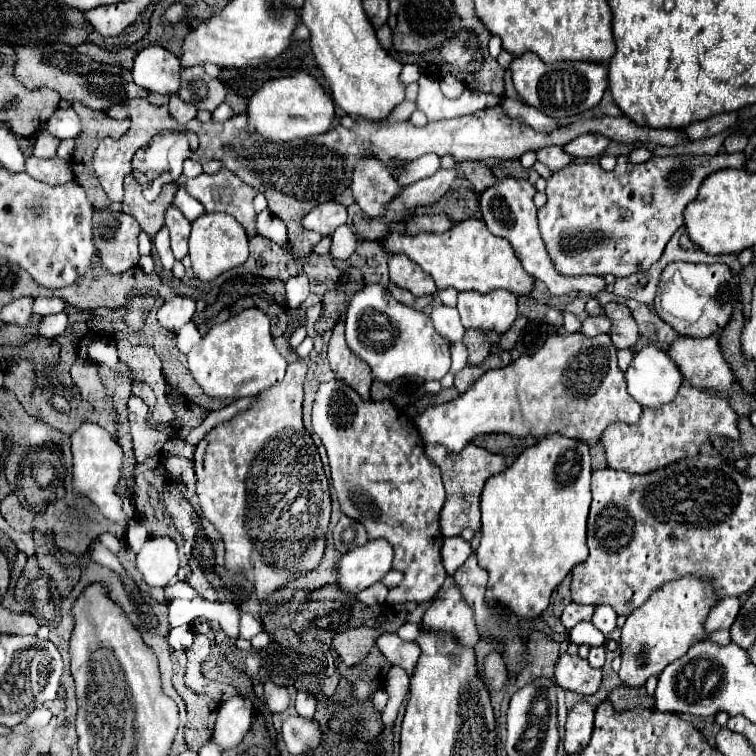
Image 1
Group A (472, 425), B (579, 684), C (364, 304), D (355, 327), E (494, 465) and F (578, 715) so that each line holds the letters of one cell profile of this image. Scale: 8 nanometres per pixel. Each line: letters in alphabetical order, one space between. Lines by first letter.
A
B
C D
E
F

